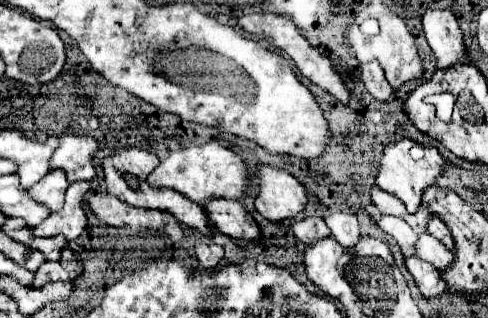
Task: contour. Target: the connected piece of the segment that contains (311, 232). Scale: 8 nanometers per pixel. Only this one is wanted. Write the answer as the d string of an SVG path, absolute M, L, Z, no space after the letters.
M305 217L301 221L295 221L291 225L291 231L295 233L297 239L301 239L303 243L311 243L311 239L319 239L319 237L327 237L331 235L331 231L327 229L327 225L323 223L321 217Z

